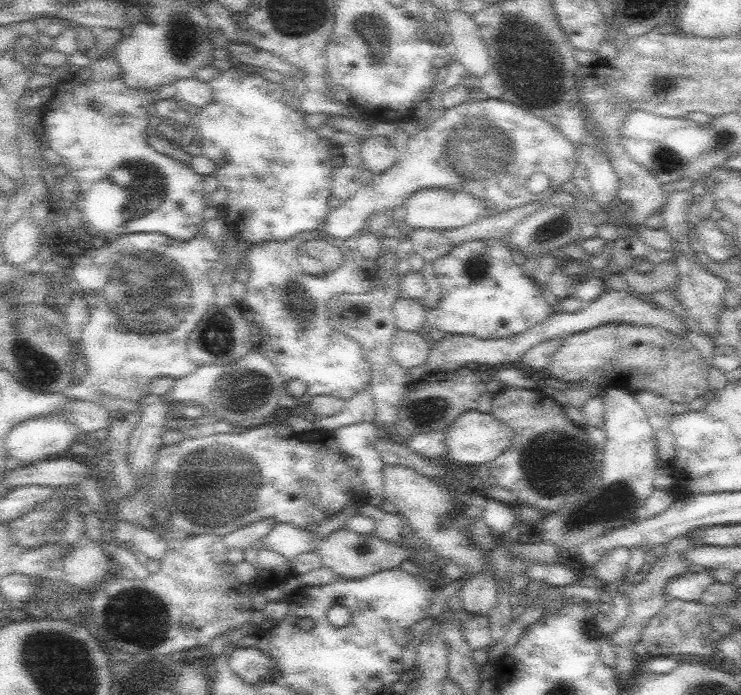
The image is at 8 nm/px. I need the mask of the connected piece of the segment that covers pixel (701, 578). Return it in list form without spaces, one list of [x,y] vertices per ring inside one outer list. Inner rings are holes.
[[[703,570],[703,572],[695,572],[689,574],[685,572],[683,576],[675,578],[669,586],[667,586],[667,602],[669,600],[683,600],[683,602],[691,602],[691,600],[701,600],[701,594],[705,588],[709,588],[717,578],[711,574],[711,570]]]

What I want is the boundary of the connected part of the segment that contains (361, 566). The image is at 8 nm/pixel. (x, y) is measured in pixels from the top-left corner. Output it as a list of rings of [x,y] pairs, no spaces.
[[[339,528],[339,530],[331,532],[327,538],[323,538],[317,544],[319,546],[315,548],[315,552],[321,558],[323,568],[329,568],[335,576],[347,578],[347,580],[361,580],[361,578],[367,578],[367,576],[383,572],[383,570],[393,570],[401,562],[411,560],[411,556],[413,556],[411,550],[407,550],[399,544],[393,544],[393,542],[385,542],[377,534],[363,536],[363,534],[357,534],[347,528]]]

